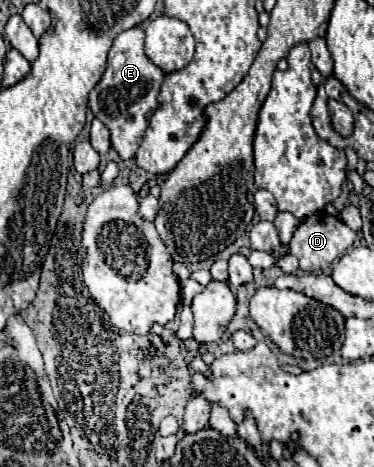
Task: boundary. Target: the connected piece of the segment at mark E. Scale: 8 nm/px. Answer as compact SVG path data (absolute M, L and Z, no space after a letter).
M140 27L122 31L114 39L112 49L108 51L108 65L102 79L90 91L90 109L110 129L112 147L122 159L134 157L146 131L148 117L158 107L158 93L162 81L162 69L150 63L150 59L144 53L144 31Z

